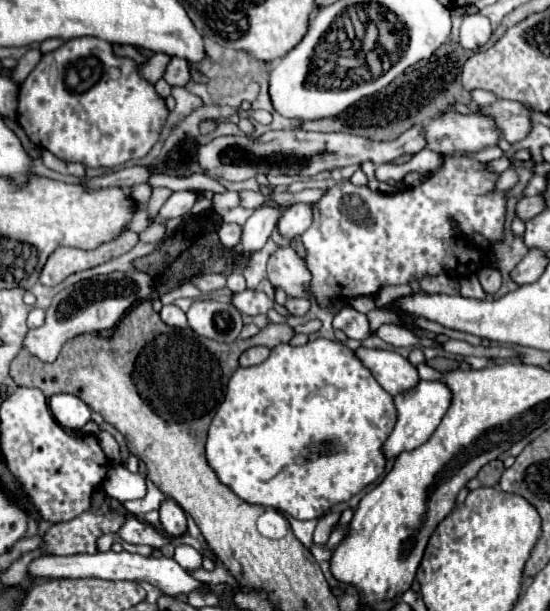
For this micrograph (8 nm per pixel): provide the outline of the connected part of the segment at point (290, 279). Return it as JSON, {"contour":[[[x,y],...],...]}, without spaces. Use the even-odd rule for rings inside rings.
{"contour":[[[279,245],[267,261],[267,275],[275,287],[285,289],[289,297],[307,297],[305,287],[311,281],[311,273],[305,261],[295,253],[291,245]]]}

